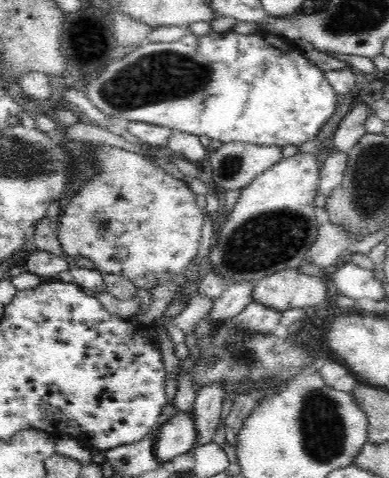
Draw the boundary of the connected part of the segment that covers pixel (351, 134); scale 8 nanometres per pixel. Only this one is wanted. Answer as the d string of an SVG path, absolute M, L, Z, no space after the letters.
M359 103L350 110L340 121L338 129L334 133L332 148L348 154L349 150L361 140L366 133L366 122L369 114L369 105Z

